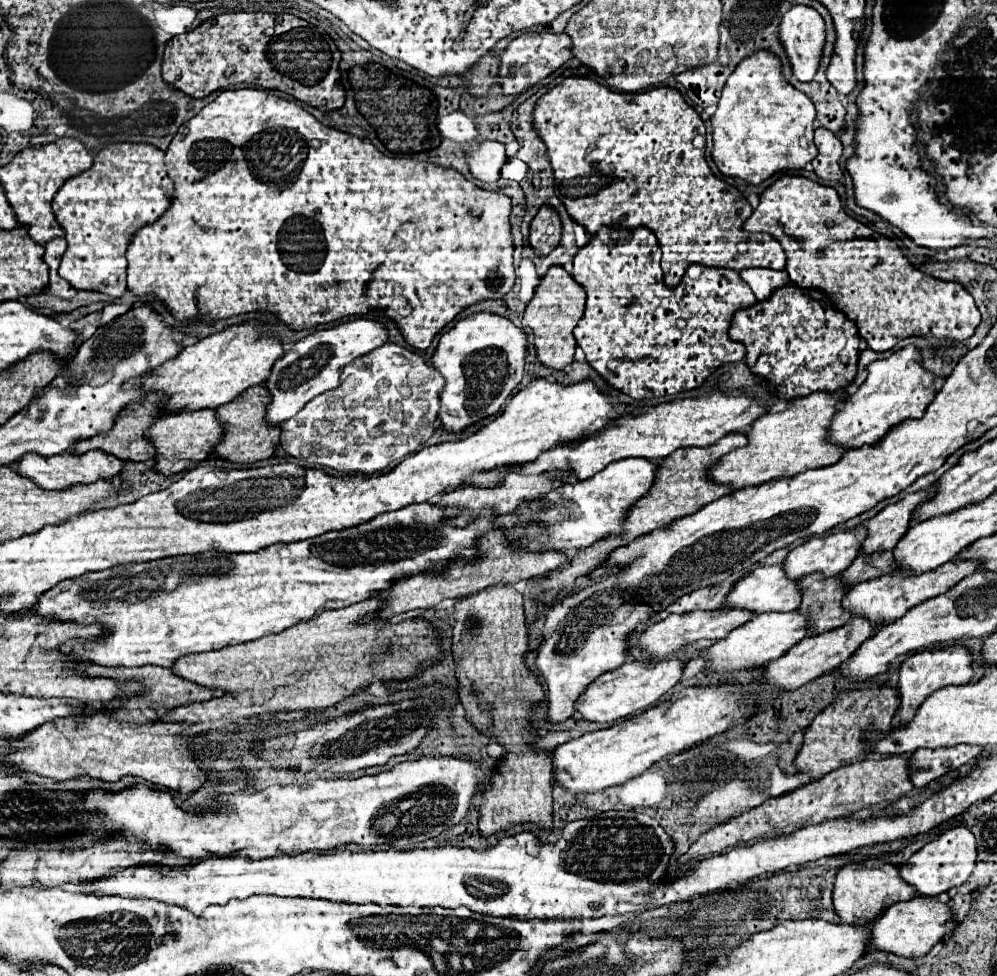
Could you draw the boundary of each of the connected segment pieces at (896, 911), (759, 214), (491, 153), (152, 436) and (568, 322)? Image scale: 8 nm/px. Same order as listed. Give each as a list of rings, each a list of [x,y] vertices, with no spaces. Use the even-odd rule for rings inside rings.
[[[920,895],[910,901],[894,903],[870,923],[872,939],[868,939],[868,947],[888,951],[894,955],[902,955],[902,957],[926,955],[938,941],[942,941],[946,935],[950,935],[950,929],[946,929],[946,921],[950,921],[950,919],[952,919],[950,907],[946,903],[940,903],[936,897]]]
[[[782,175],[780,179],[776,179],[760,195],[760,203],[744,221],[744,229],[752,233],[768,231],[774,239],[778,239],[782,249],[786,251],[786,271],[790,275],[790,281],[800,287],[826,291],[834,305],[844,311],[846,317],[856,321],[858,333],[874,351],[888,351],[896,345],[898,339],[904,339],[908,335],[924,335],[936,339],[948,337],[954,341],[964,341],[972,337],[976,327],[980,325],[980,311],[972,295],[960,283],[928,277],[912,267],[908,259],[904,271],[892,271],[892,243],[884,243],[874,237],[828,239],[828,187],[802,175]]]
[[[484,141],[480,147],[466,157],[470,171],[476,179],[480,181],[498,181],[500,171],[504,163],[508,161],[506,157],[506,147],[496,141]]]
[[[198,409],[198,411],[176,411],[164,413],[158,421],[148,429],[148,439],[156,445],[156,471],[162,475],[174,475],[180,471],[194,469],[204,459],[208,459],[224,437],[224,429],[216,419],[214,409]]]
[[[552,265],[548,273],[542,277],[540,285],[536,287],[534,297],[522,315],[522,325],[528,325],[534,331],[536,353],[546,367],[564,369],[568,363],[574,361],[576,341],[574,341],[572,329],[576,327],[576,323],[584,313],[584,303],[586,303],[584,291],[586,289],[580,283],[576,283],[572,275],[560,265]]]

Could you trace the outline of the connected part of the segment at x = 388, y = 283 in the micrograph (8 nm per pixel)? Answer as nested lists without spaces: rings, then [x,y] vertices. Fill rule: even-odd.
[[[264,89],[223,90],[196,117],[180,127],[168,151],[168,171],[174,181],[174,197],[168,211],[154,223],[140,227],[128,243],[128,289],[134,295],[156,293],[178,319],[202,315],[204,321],[216,321],[250,311],[268,311],[292,329],[306,329],[332,323],[350,315],[364,315],[370,307],[380,307],[386,317],[394,319],[404,339],[416,347],[426,349],[434,335],[448,325],[462,309],[482,299],[500,299],[514,285],[512,265],[512,233],[510,233],[510,197],[498,191],[476,187],[456,169],[446,169],[434,163],[418,163],[408,157],[388,157],[380,153],[370,139],[354,137],[334,127],[316,121],[298,103],[278,99]]]

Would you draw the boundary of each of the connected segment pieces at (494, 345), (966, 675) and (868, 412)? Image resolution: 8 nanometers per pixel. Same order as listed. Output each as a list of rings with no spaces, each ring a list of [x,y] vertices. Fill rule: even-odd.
[[[480,311],[480,313],[468,315],[464,319],[458,319],[456,325],[440,337],[436,353],[432,357],[432,365],[438,371],[442,371],[444,379],[446,379],[444,395],[440,395],[442,427],[450,429],[450,431],[462,431],[464,427],[502,411],[502,407],[506,405],[514,387],[522,379],[524,361],[526,361],[526,345],[528,345],[526,333],[522,329],[518,329],[508,317],[490,313],[490,311]]]
[[[964,647],[928,649],[922,653],[910,655],[900,667],[900,679],[896,687],[900,695],[900,707],[896,711],[900,725],[908,725],[914,719],[918,707],[924,703],[924,699],[934,691],[950,685],[966,685],[970,679],[972,679],[972,655]]]
[[[914,345],[894,351],[888,359],[878,359],[870,363],[866,381],[834,415],[830,439],[846,449],[876,443],[878,439],[882,439],[882,435],[886,435],[890,427],[902,423],[904,419],[918,419],[924,415],[926,407],[934,399],[934,381],[936,375],[924,369],[920,361],[920,351]]]

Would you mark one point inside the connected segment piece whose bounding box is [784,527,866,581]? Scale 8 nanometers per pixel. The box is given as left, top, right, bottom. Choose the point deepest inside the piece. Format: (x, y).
(830, 555)

